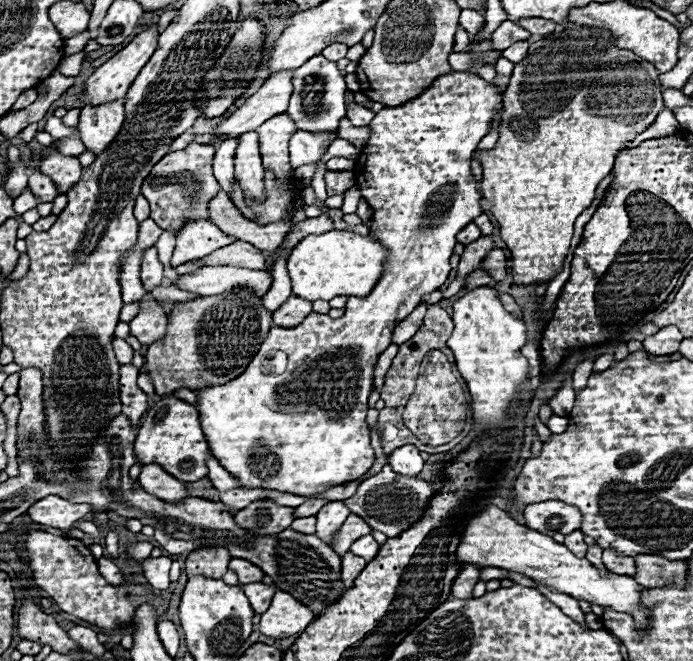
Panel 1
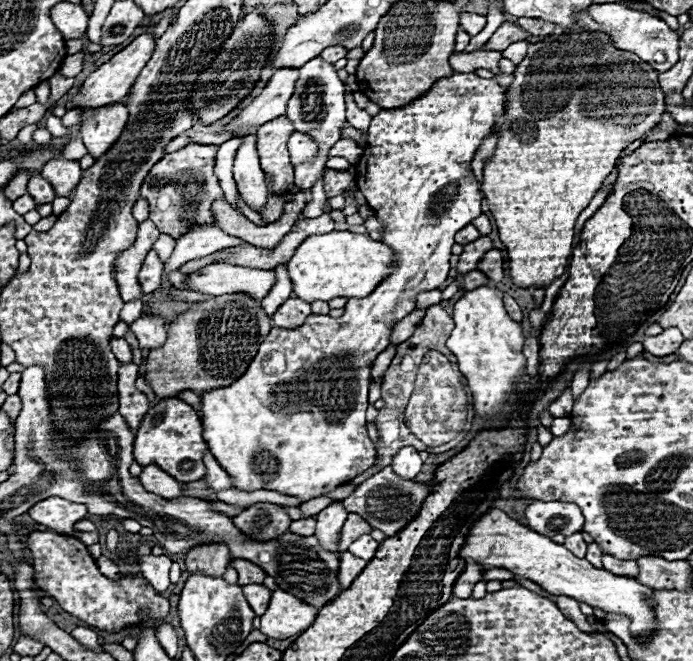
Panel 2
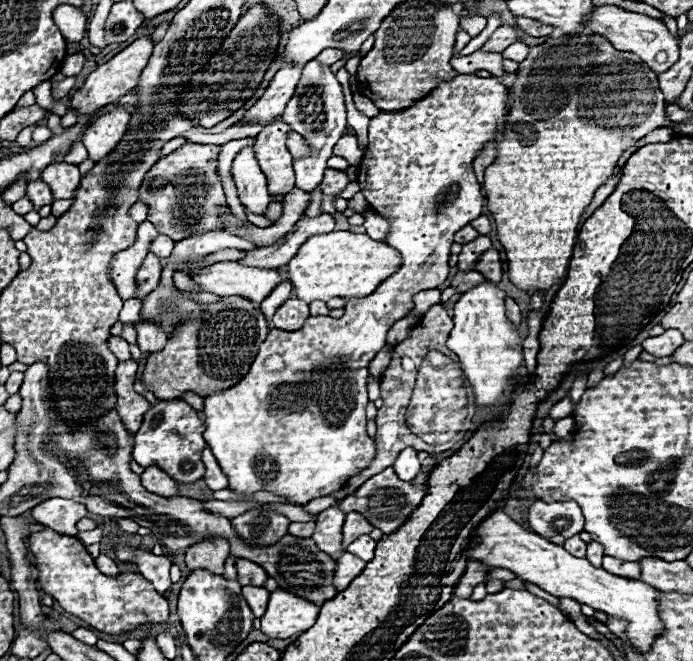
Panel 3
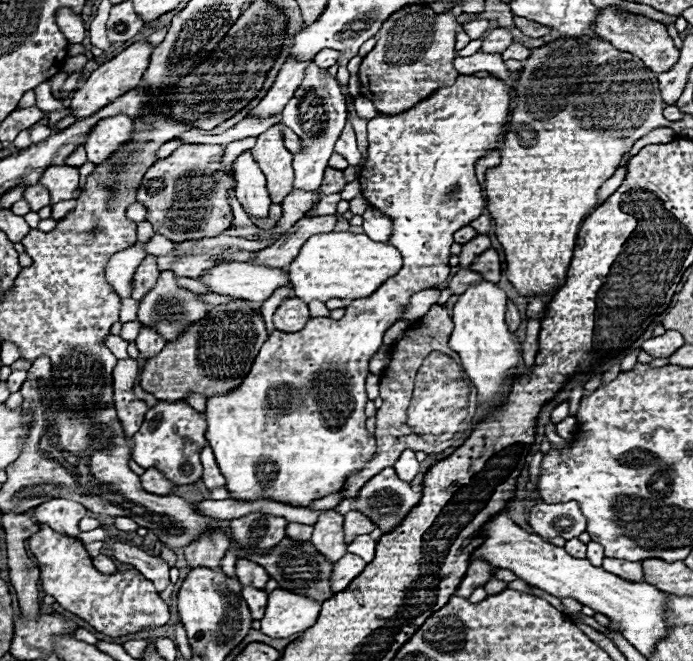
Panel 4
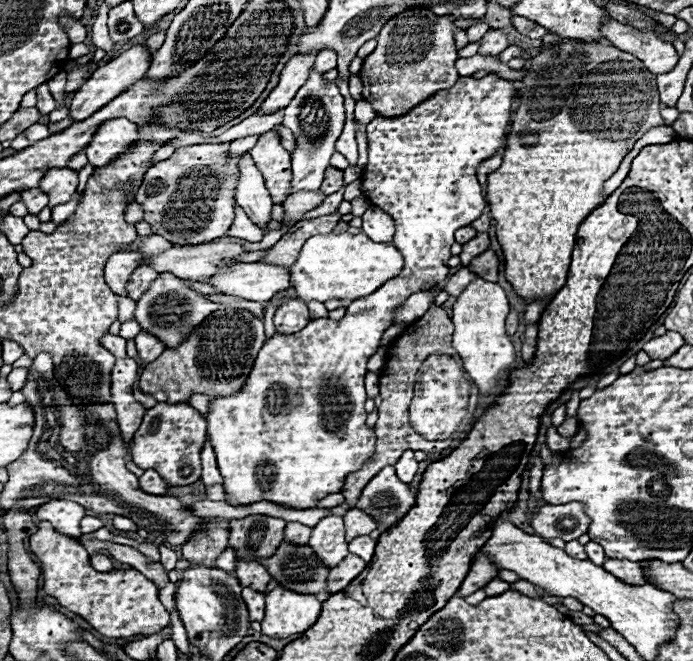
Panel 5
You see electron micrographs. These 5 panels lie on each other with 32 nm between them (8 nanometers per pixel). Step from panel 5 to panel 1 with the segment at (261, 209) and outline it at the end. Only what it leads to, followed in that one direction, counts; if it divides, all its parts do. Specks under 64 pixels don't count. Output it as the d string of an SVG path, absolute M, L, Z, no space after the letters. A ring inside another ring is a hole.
M246 132L238 136L240 144L234 156L234 176L244 192L252 202L264 200L264 168L260 162L258 152L258 134Z

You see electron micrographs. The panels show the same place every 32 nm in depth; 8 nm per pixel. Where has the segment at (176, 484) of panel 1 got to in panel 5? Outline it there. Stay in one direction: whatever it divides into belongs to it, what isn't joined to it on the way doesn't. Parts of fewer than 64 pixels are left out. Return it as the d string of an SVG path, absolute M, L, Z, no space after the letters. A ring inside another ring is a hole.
M146 470L146 472L138 478L138 482L140 482L142 492L146 492L146 494L160 496L160 494L164 494L164 492L168 490L168 484L166 484L166 482L158 476L158 472L154 472L154 470Z

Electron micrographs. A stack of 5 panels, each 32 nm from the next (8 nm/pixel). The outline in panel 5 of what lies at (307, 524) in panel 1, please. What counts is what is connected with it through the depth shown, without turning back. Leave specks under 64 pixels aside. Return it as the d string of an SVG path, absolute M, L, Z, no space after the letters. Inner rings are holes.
M288 522L286 530L284 530L284 542L296 544L296 546L306 546L310 532L312 532L310 526L304 526L304 524L298 524L298 522Z

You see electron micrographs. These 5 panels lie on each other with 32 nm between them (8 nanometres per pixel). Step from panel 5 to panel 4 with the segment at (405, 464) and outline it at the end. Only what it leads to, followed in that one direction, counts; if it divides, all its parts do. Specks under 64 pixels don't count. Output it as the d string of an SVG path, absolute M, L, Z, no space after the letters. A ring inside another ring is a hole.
M412 450L402 452L402 456L400 456L398 462L394 464L394 468L396 468L396 474L398 474L400 480L410 482L410 480L418 474L418 460L416 460L414 452L412 452Z

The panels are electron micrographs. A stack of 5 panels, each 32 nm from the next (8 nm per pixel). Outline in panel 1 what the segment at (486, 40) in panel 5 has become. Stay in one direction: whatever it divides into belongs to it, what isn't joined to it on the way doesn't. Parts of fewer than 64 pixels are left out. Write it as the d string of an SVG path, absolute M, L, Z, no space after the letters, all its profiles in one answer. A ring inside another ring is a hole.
M504 20L498 30L492 34L492 48L494 50L506 50L510 44L514 42L522 42L522 40L528 40L530 38L530 32L526 32L524 28L518 28L516 22L510 22L510 20Z

